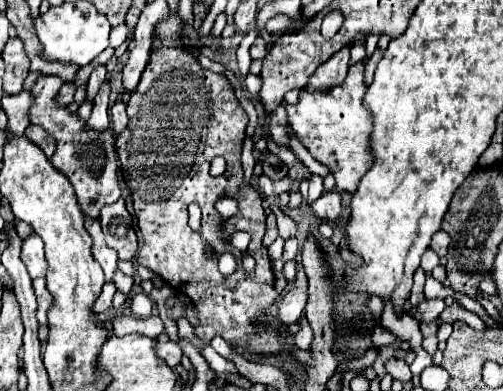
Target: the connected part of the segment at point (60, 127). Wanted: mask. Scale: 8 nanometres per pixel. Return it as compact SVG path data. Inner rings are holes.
M42 75L36 79L34 87L28 91L34 97L34 103L28 111L30 123L44 127L56 139L56 153L50 161L74 185L82 213L88 219L96 219L104 205L114 203L120 197L118 153L114 147L114 135L110 129L106 129L102 135L98 135L98 131L86 131L84 119L80 119L76 113L70 113L68 107L58 105L56 95L62 85L64 81L56 75Z

